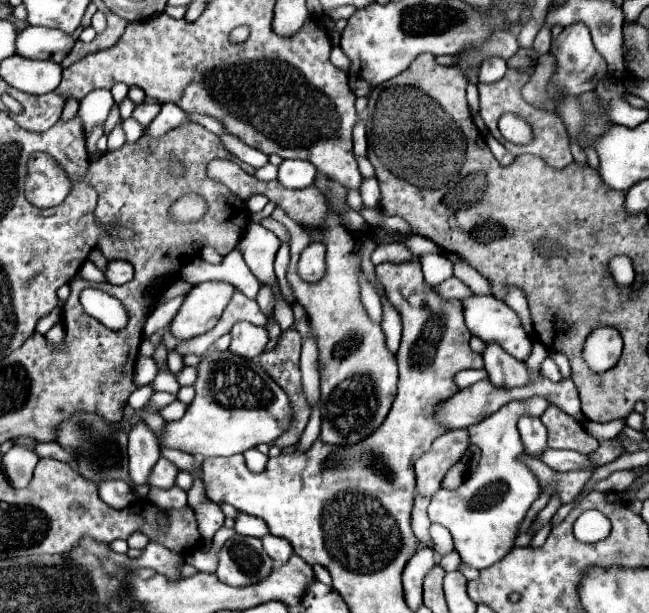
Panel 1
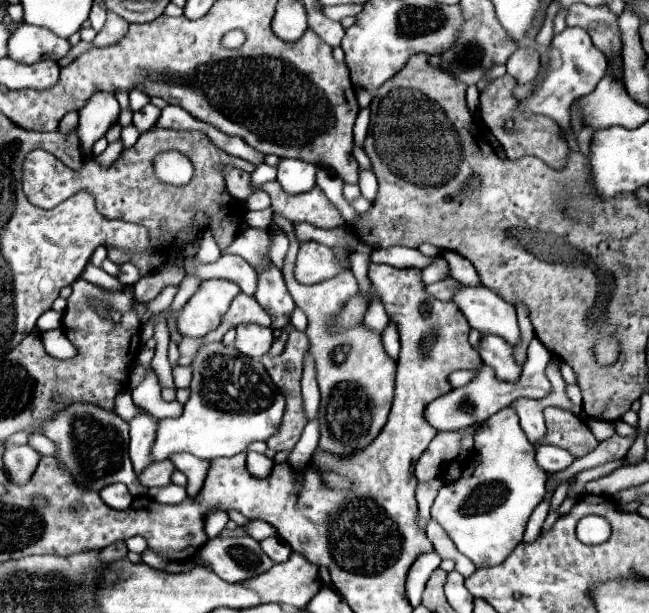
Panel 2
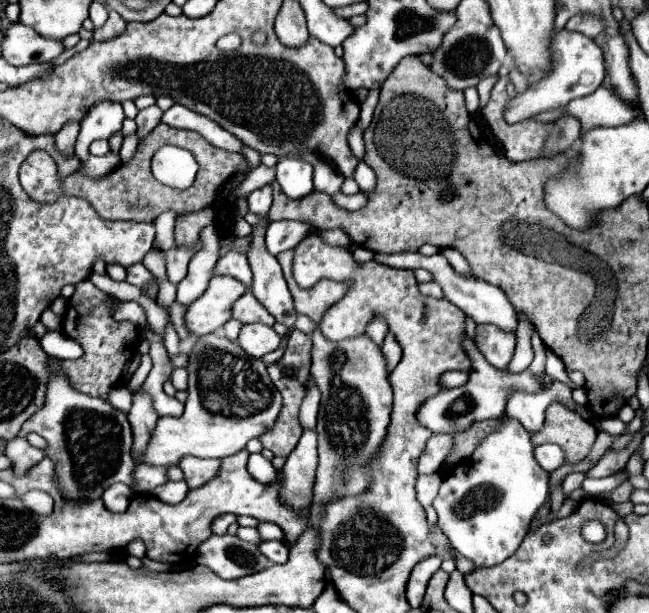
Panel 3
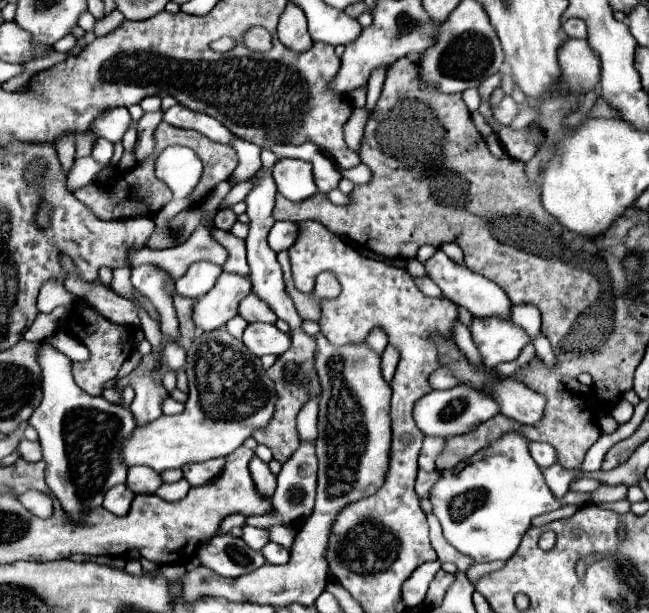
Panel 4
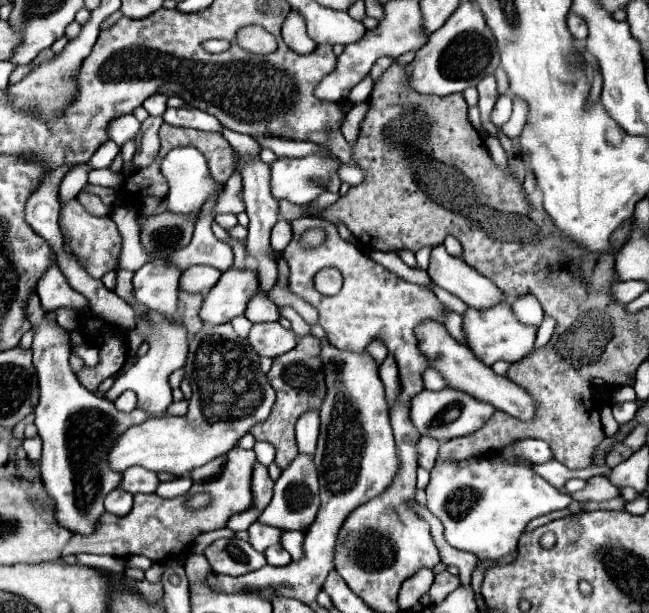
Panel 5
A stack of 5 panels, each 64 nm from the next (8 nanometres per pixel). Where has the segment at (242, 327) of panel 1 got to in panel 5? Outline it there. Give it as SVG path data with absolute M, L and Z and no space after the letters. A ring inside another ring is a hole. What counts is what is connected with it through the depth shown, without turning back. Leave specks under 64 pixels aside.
M278 322L254 324L246 340L260 356L270 358L286 354L296 346L296 334L292 330L284 330Z

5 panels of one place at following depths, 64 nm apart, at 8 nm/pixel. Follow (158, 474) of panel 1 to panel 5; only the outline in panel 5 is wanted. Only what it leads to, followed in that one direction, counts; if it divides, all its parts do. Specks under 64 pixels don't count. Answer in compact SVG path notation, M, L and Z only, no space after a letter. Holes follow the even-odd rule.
M136 466L136 468L128 468L124 472L124 478L122 478L120 486L130 494L138 494L138 492L148 494L148 492L156 492L158 484L160 484L160 480L154 472L148 472L146 468Z

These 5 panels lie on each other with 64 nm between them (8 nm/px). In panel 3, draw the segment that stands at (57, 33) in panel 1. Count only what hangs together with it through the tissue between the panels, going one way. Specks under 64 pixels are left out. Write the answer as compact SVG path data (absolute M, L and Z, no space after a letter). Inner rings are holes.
M20 22L12 24L4 32L4 52L2 56L14 66L26 66L34 62L50 62L64 52L62 40L46 38L38 34L32 26Z

